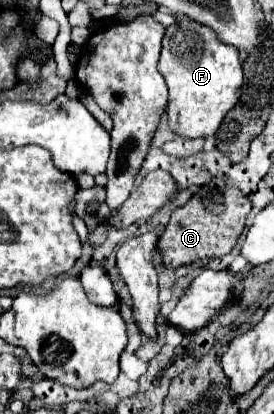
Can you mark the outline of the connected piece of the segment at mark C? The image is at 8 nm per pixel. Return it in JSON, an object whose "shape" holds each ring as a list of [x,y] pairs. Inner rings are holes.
{"shape":[[[213,177],[209,183],[201,185],[183,207],[173,211],[171,221],[167,223],[157,245],[163,265],[167,269],[177,269],[199,259],[227,255],[241,235],[249,211],[251,201],[241,193],[241,189],[237,189],[229,179]]]}

